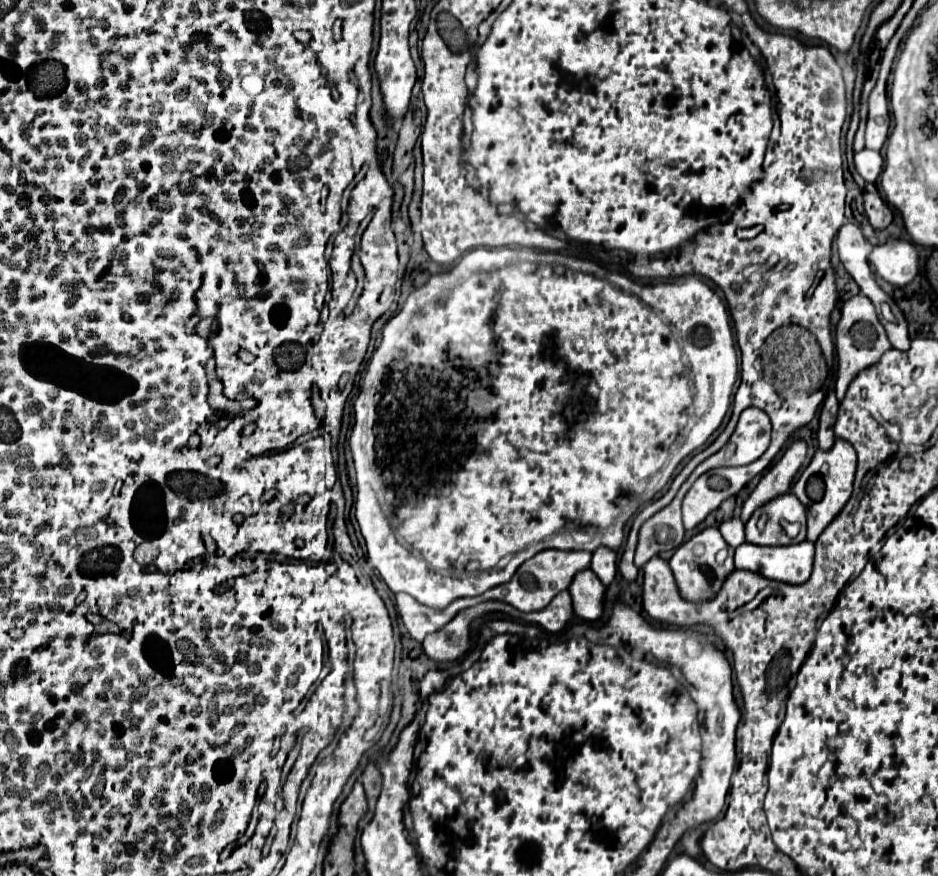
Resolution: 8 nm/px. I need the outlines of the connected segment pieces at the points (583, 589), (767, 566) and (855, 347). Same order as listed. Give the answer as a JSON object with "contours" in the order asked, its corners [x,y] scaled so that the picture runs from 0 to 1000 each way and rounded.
{"contours":[[[[630,651],[617,653],[607,671],[613,701],[626,710],[636,710],[643,703],[645,674],[647,671]]],[[[858,616],[845,623],[820,626],[820,623],[801,623],[794,619],[784,628],[784,648],[807,653],[820,662],[828,662],[837,667],[858,667],[867,651],[867,621]]],[[[920,336],[905,340],[901,345],[901,349],[897,352],[897,365],[894,365],[892,379],[890,379],[890,402],[892,402],[892,411],[894,411],[892,434],[890,434],[892,457],[901,454],[901,445],[905,443],[905,436],[909,436],[909,432],[918,422],[933,418],[937,413],[939,404],[943,404],[943,400],[950,400],[950,393],[943,384],[943,374],[939,372],[929,342],[922,340]]]]}

